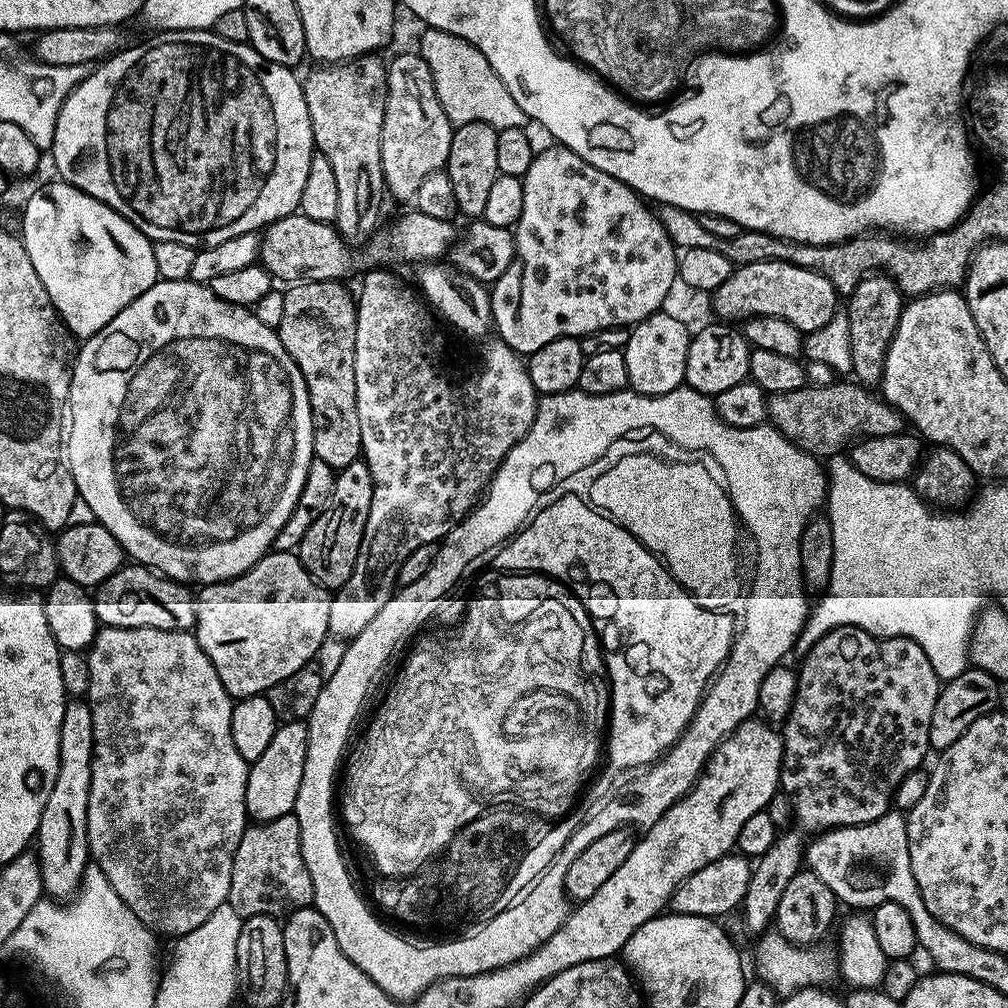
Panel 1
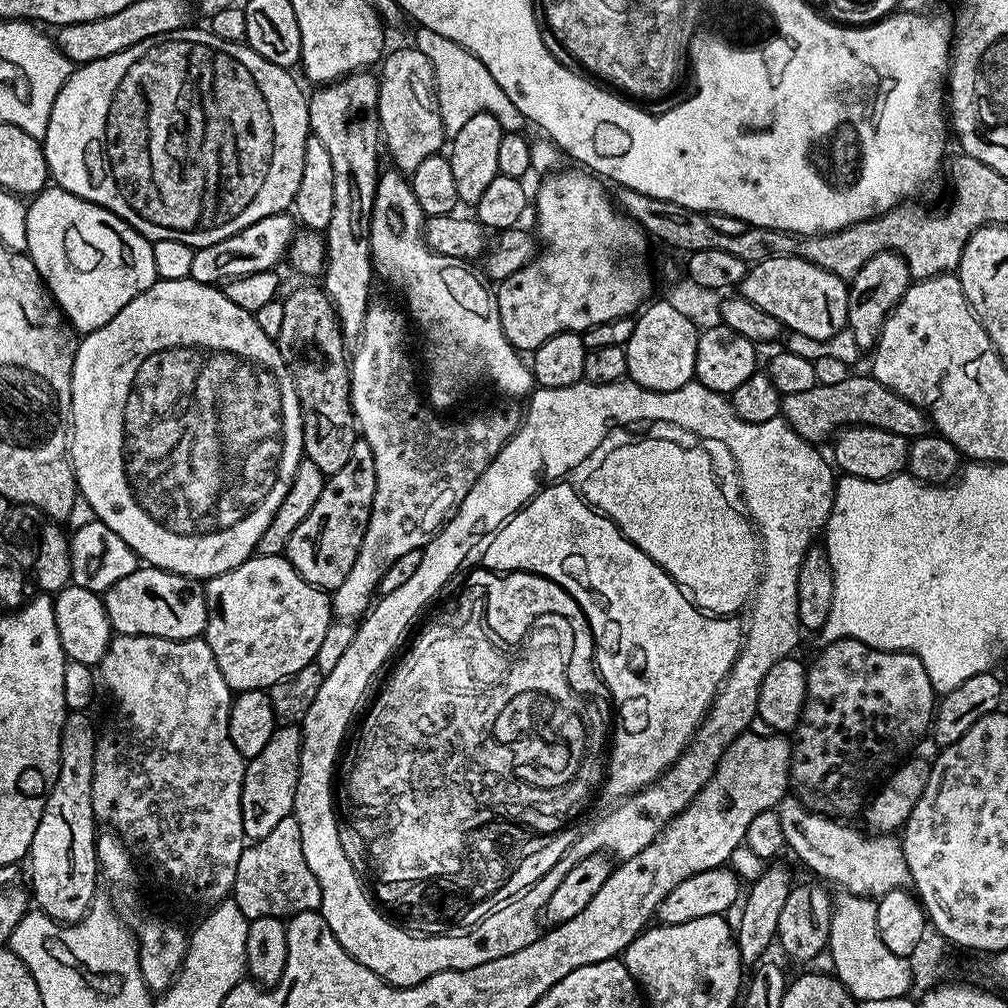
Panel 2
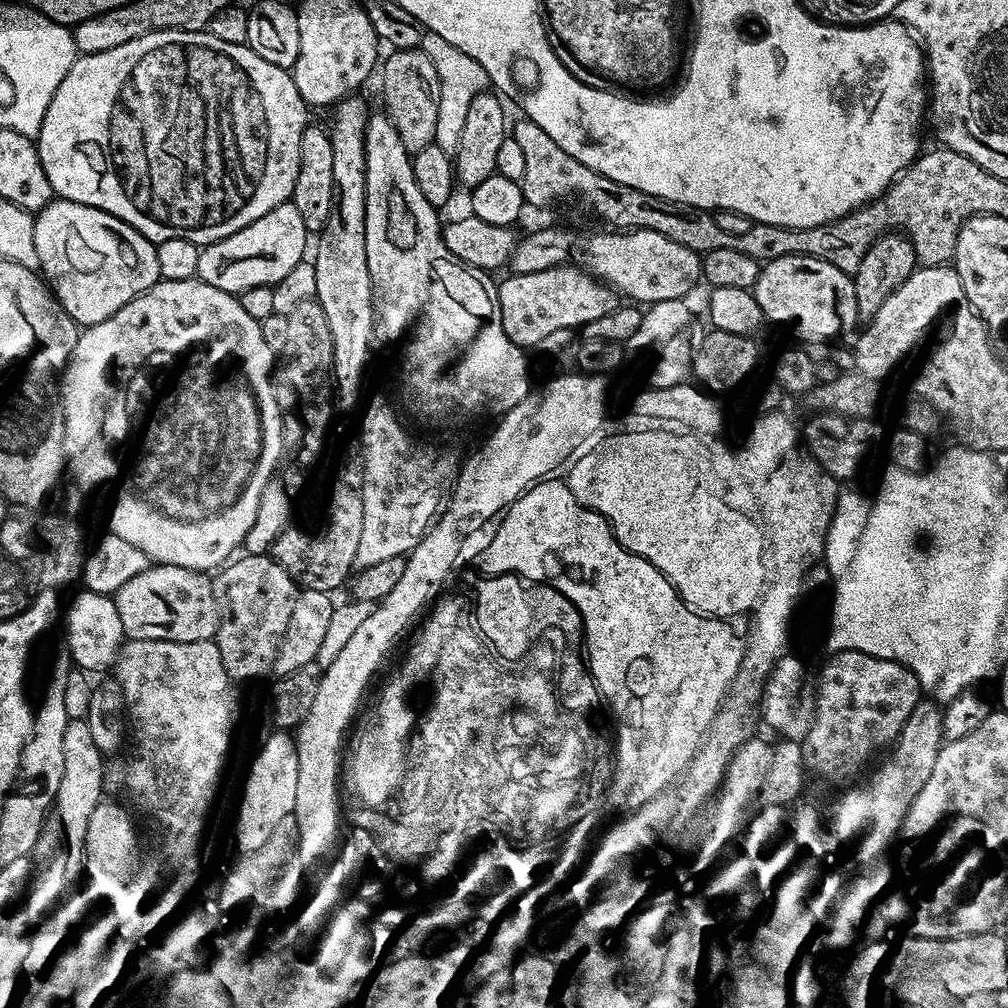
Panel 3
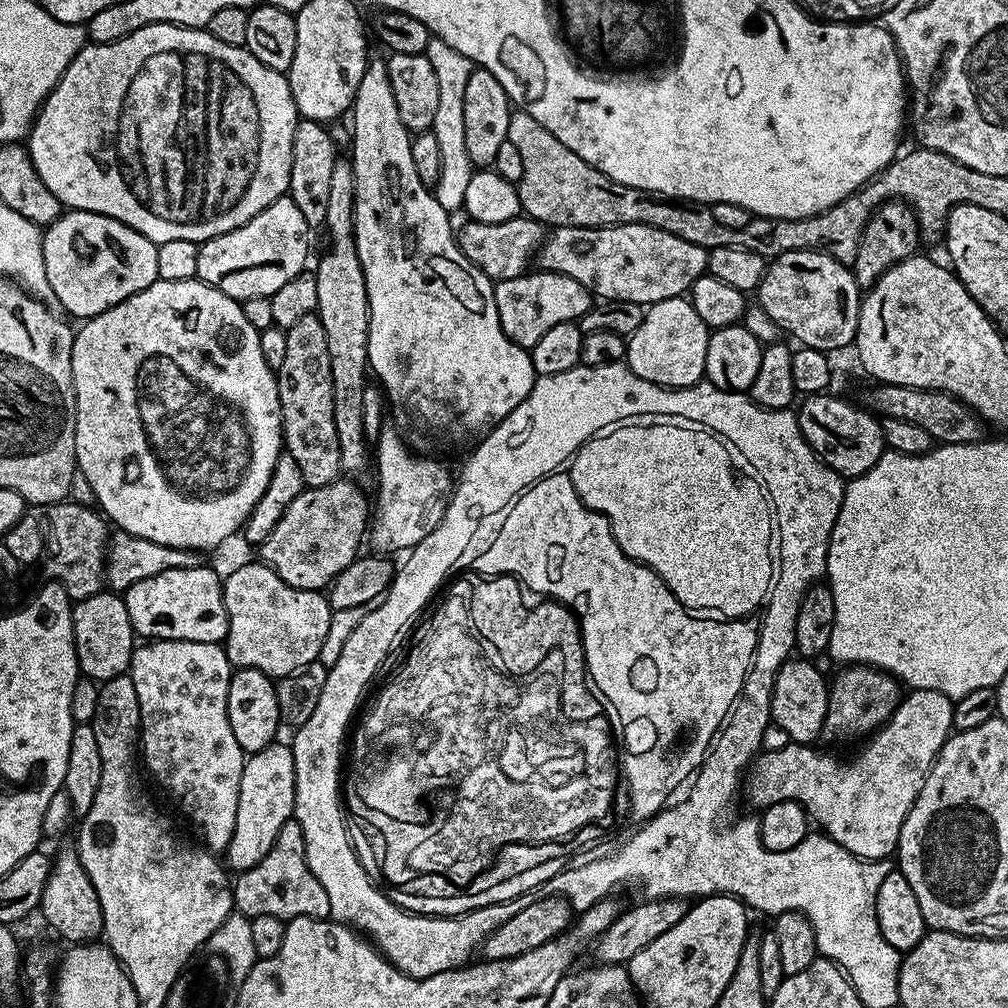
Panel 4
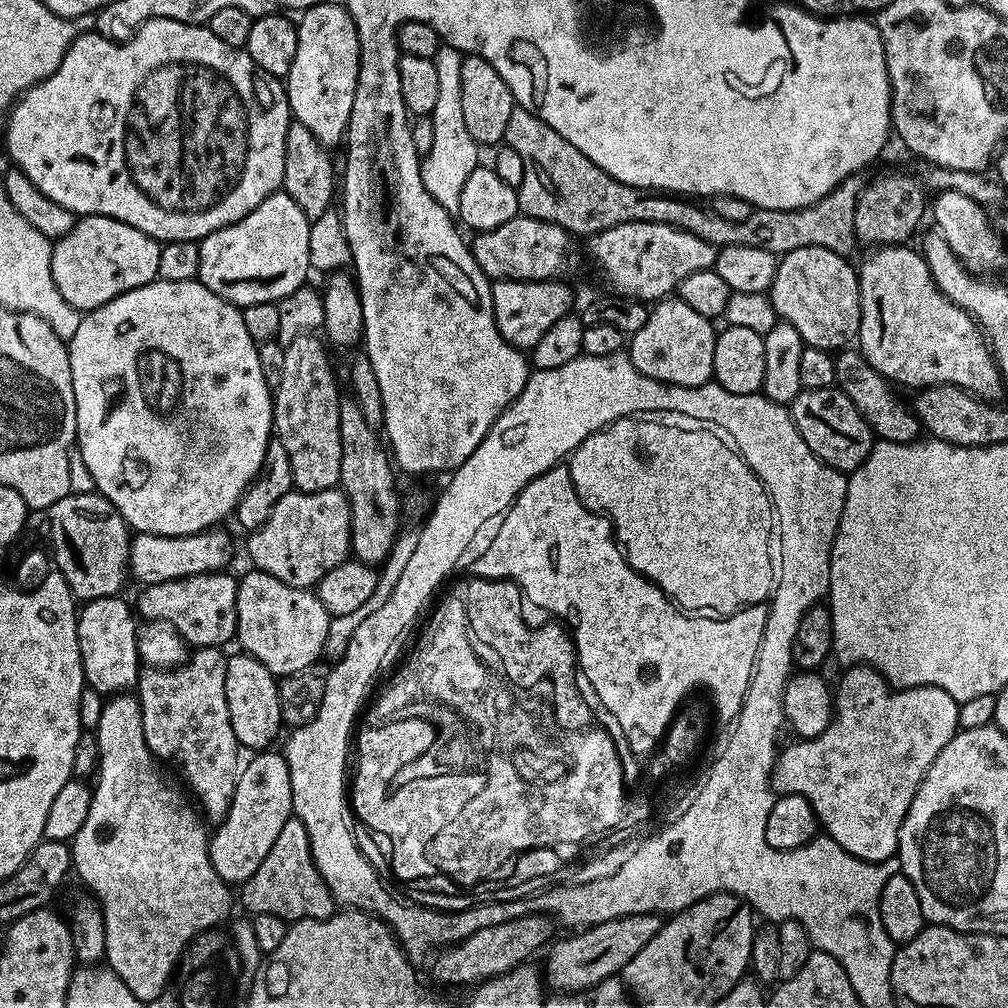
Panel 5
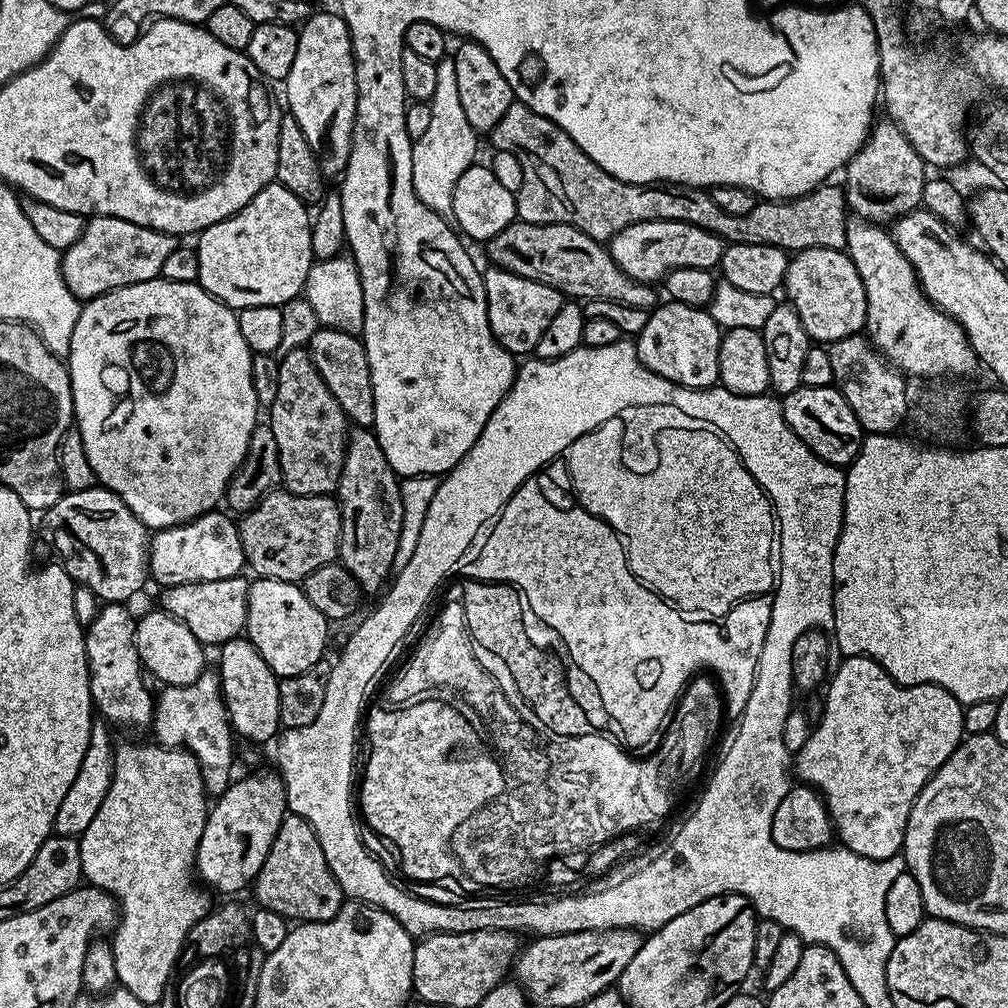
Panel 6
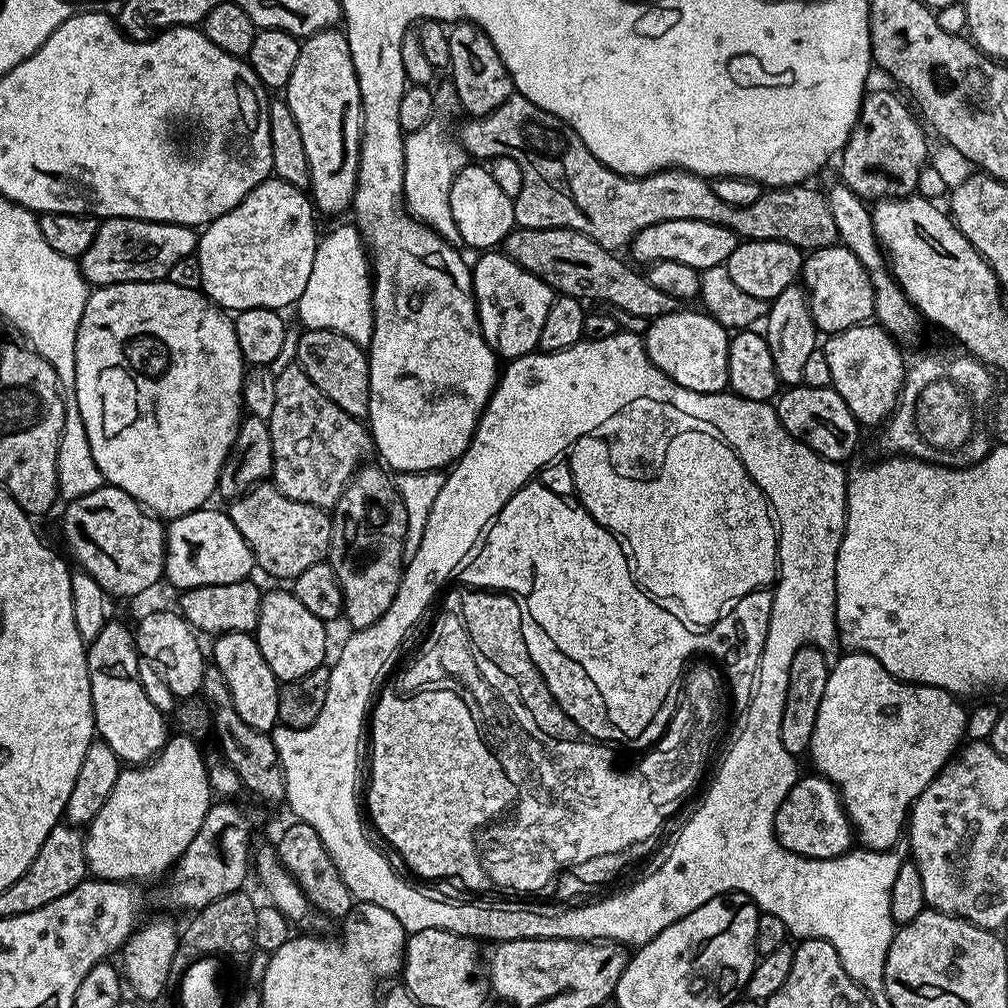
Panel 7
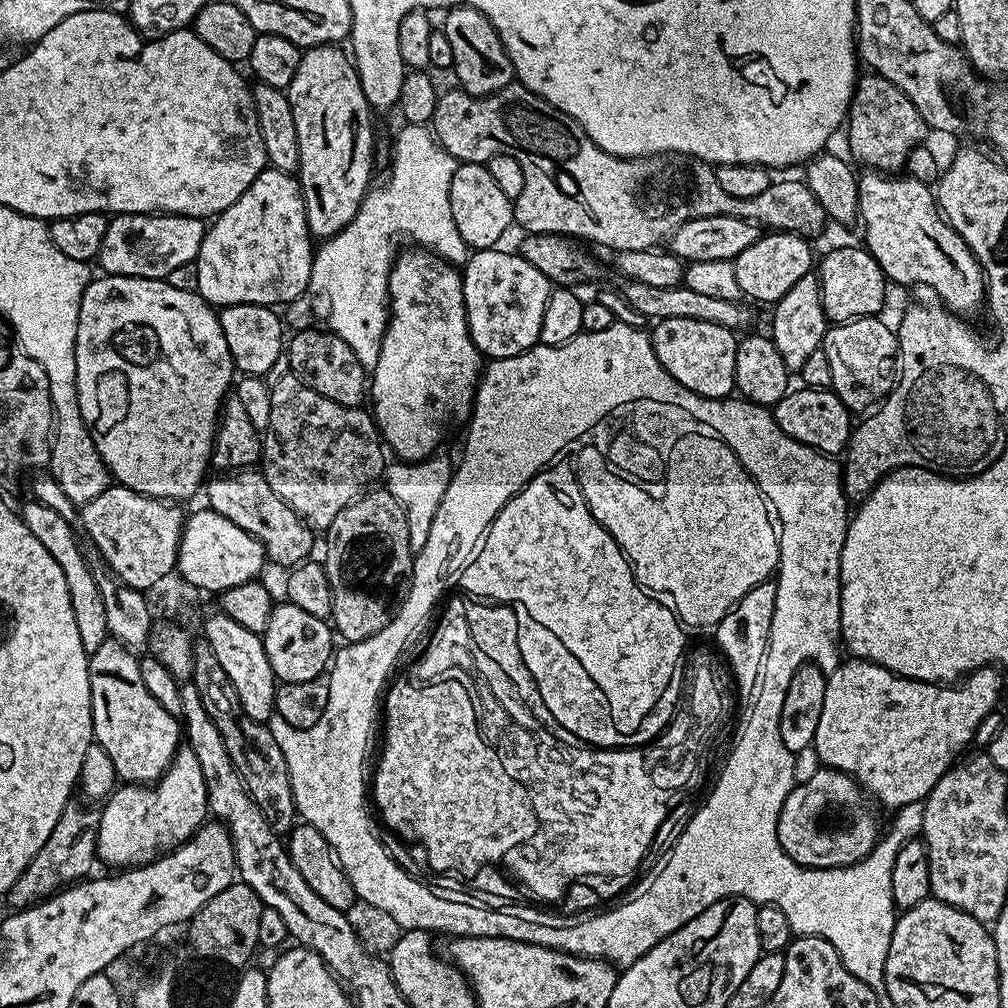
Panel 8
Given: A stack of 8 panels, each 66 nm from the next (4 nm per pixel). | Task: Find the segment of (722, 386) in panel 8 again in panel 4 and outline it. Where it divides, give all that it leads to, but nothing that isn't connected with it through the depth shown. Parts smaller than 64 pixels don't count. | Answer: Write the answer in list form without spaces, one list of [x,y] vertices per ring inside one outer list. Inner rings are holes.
[[[675,296],[649,304],[642,318],[642,326],[627,337],[626,367],[638,374],[638,378],[654,382],[661,388],[689,388],[705,379],[709,335],[710,330],[706,322],[698,318],[698,310],[694,310],[691,299]]]

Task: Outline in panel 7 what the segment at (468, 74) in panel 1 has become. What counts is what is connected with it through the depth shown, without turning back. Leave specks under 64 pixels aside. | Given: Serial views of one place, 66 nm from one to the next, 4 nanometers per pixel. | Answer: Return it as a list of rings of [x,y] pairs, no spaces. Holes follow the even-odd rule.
[[[433,118],[422,130],[409,132],[404,138],[404,202],[409,212],[434,229],[452,245],[461,243],[458,226],[454,226],[454,213],[450,210],[450,186],[464,169],[466,153],[455,135],[444,132],[439,119]]]

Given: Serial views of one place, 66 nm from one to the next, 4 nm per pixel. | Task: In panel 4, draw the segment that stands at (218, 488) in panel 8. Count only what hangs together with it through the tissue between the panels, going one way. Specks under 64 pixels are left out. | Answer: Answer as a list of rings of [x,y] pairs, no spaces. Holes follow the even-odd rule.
[[[341,478],[330,482],[326,486],[317,488],[305,487],[304,491],[290,502],[286,508],[286,514],[278,520],[278,526],[270,530],[270,534],[264,539],[264,543],[259,545],[259,559],[263,563],[276,571],[278,578],[287,585],[294,586],[295,589],[310,589],[312,591],[323,591],[332,583],[350,562],[354,562],[356,557],[361,555],[360,543],[365,543],[366,533],[370,528],[370,500],[364,497],[362,489],[348,478]]]

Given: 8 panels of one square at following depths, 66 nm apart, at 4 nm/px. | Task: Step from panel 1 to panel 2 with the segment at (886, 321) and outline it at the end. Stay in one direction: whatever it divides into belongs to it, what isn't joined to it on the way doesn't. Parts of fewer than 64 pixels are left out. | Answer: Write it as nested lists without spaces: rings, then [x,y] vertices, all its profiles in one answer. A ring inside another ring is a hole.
[[[897,252],[874,254],[858,274],[848,284],[848,327],[853,332],[854,340],[860,350],[875,348],[882,326],[886,318],[898,306],[900,299],[906,294],[910,277],[908,267]]]

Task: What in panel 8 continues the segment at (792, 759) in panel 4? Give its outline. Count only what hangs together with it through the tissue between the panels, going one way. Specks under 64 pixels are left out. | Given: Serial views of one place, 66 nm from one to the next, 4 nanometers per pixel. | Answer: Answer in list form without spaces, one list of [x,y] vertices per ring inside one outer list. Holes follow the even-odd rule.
[[[863,658],[845,659],[840,667],[827,673],[826,698],[822,702],[822,718],[818,721],[818,734],[816,735],[814,753],[816,752],[821,765],[836,768],[839,772],[848,773],[869,797],[875,798],[877,796],[888,808],[904,808],[907,804],[916,803],[916,805],[919,805],[921,801],[928,797],[930,790],[934,790],[938,778],[942,778],[942,774],[946,774],[946,770],[952,767],[955,761],[961,759],[962,753],[965,751],[963,748],[975,741],[978,724],[982,722],[982,718],[986,718],[986,714],[997,711],[999,704],[996,703],[1000,700],[1000,687],[1004,684],[1004,680],[1000,675],[1002,675],[1002,672],[999,667],[989,666],[974,670],[959,682],[953,683],[951,686],[945,686],[943,683],[928,684],[925,680],[907,680],[904,676],[897,676],[889,668],[883,668]]]

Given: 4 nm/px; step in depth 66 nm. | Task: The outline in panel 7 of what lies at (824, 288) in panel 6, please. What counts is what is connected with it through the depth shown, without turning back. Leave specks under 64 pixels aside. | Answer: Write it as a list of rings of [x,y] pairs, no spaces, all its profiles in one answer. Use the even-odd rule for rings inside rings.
[[[843,246],[817,248],[809,251],[804,257],[802,287],[808,298],[808,309],[812,311],[812,317],[816,323],[816,327],[821,333],[831,334],[841,332],[855,324],[871,321],[876,315],[872,274],[865,270],[862,262],[858,262],[858,258],[854,258],[851,250]]]

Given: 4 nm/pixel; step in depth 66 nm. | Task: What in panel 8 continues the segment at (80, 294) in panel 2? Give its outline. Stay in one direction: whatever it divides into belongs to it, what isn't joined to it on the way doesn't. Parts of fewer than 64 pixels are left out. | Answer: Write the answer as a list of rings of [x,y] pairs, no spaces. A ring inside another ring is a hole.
[[[121,212],[108,221],[98,264],[104,267],[101,269],[109,276],[162,280],[168,277],[170,270],[195,261],[205,231],[205,221],[198,216]]]

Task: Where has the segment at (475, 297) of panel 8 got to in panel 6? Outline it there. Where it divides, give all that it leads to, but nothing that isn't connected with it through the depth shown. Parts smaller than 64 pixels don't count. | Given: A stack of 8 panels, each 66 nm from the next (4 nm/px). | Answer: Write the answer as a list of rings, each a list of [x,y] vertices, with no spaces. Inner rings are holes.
[[[500,278],[504,280],[485,279],[486,310],[489,312],[489,326],[494,338],[509,352],[535,353],[538,346],[538,338],[542,338],[542,330],[550,326],[554,314],[566,302],[560,295],[545,284],[539,284],[533,280],[521,280],[519,278]]]

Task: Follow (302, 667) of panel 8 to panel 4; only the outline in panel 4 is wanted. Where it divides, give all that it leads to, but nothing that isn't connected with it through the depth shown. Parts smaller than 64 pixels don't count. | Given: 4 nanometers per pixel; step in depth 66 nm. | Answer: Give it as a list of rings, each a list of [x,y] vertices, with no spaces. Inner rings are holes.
[[[263,562],[244,564],[223,577],[224,601],[228,615],[228,638],[223,641],[224,651],[233,669],[257,668],[267,676],[279,678],[314,662],[319,658],[319,650],[326,639],[330,620],[334,611],[323,591],[295,589],[282,582],[271,566]]]

